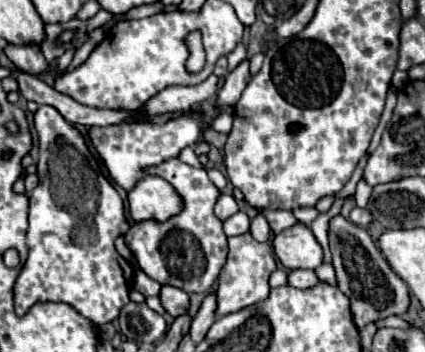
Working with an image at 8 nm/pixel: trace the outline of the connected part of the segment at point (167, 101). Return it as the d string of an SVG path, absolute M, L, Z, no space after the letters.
M210 75L206 81L194 85L194 87L166 87L166 91L160 91L150 99L150 103L142 105L146 111L154 111L154 115L160 115L162 111L186 111L192 105L198 105L206 99L212 99L218 91L218 77Z

